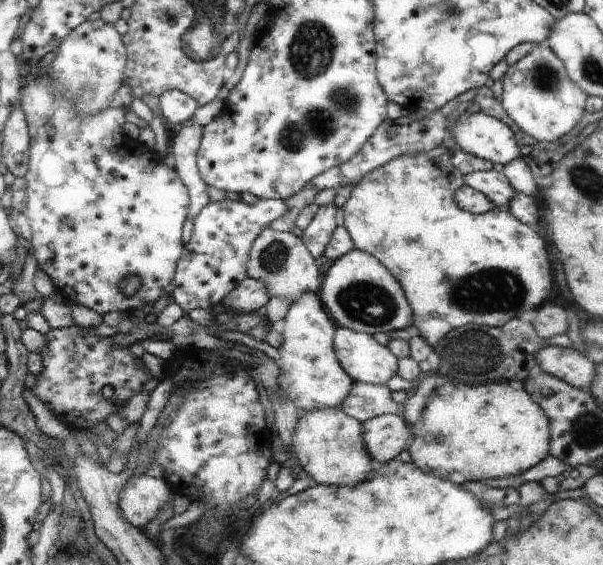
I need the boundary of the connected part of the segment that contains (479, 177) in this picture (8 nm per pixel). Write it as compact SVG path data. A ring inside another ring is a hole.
M492 168L487 171L476 171L462 176L463 185L482 193L495 208L508 211L509 200L514 196L514 189L507 178Z

